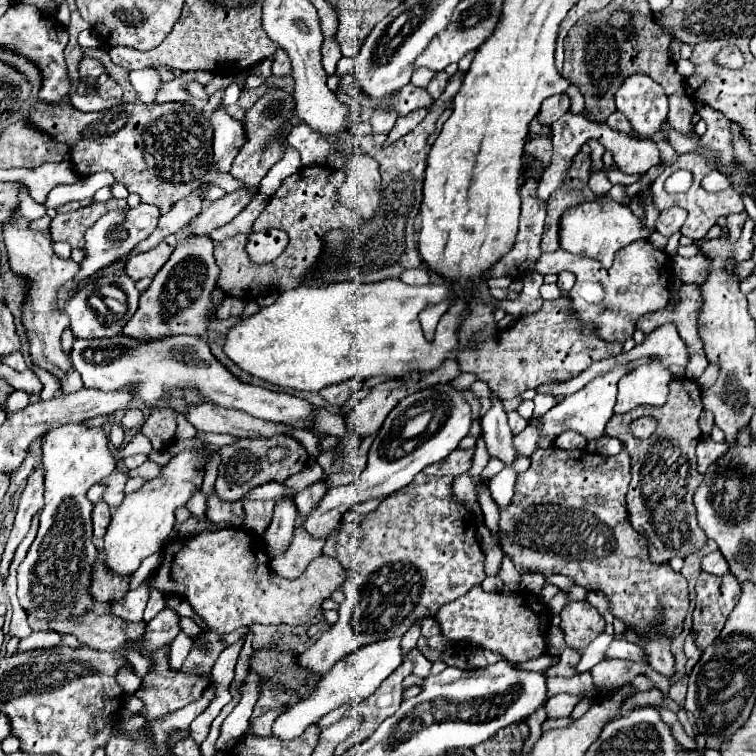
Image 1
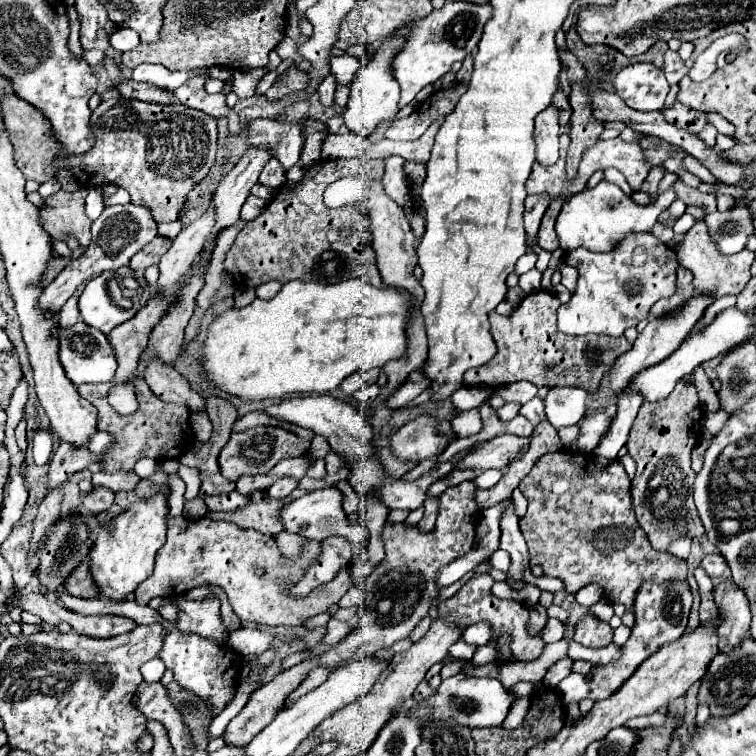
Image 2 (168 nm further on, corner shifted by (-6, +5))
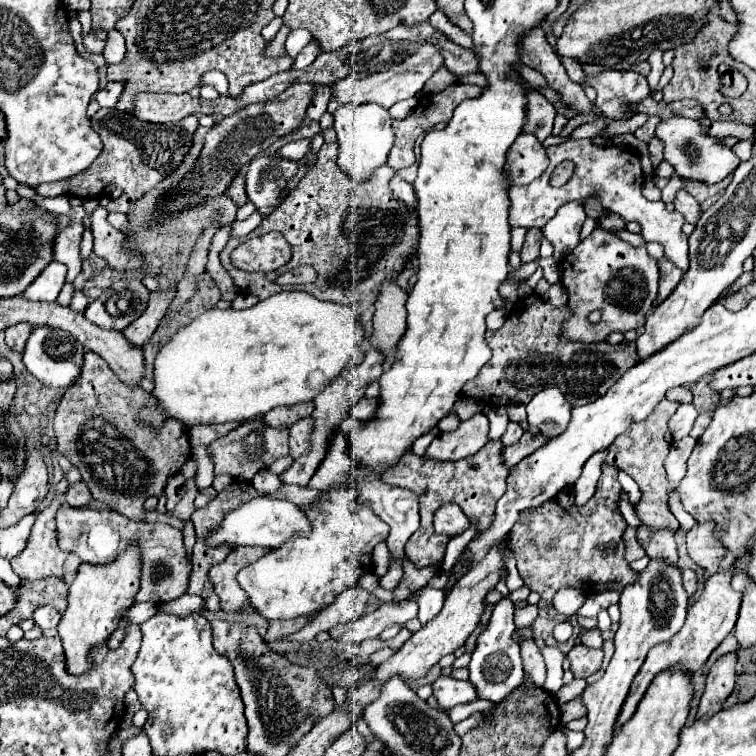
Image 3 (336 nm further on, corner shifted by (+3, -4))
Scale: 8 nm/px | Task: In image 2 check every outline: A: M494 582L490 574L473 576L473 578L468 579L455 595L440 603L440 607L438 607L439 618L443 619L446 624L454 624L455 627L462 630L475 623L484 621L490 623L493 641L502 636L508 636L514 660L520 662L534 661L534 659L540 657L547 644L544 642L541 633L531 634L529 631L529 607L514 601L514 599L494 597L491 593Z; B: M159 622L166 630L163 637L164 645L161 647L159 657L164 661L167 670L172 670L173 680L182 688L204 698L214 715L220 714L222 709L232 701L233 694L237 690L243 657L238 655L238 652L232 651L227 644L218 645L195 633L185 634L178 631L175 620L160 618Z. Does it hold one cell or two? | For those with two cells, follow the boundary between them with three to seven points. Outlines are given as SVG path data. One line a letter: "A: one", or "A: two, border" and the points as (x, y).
A: one
B: one

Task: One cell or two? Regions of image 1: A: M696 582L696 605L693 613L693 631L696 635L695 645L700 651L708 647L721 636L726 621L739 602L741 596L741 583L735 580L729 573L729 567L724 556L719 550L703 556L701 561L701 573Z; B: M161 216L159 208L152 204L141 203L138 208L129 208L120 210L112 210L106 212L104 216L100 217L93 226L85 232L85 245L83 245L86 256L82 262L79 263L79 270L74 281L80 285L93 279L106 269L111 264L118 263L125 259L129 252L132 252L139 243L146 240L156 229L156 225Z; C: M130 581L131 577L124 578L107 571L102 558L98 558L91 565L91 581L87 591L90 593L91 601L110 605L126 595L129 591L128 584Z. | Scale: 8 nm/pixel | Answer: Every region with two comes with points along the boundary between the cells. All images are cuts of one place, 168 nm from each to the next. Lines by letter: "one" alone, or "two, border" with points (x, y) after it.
A: two, border (701, 571), (714, 575), (729, 573)
B: one
C: one

